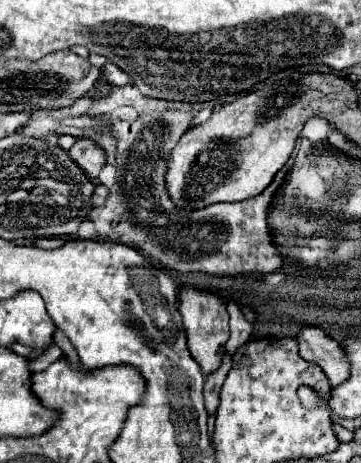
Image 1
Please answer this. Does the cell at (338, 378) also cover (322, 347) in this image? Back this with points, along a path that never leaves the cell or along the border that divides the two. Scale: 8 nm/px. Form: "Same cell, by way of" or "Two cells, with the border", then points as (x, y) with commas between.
Same cell, by way of (331, 363)

